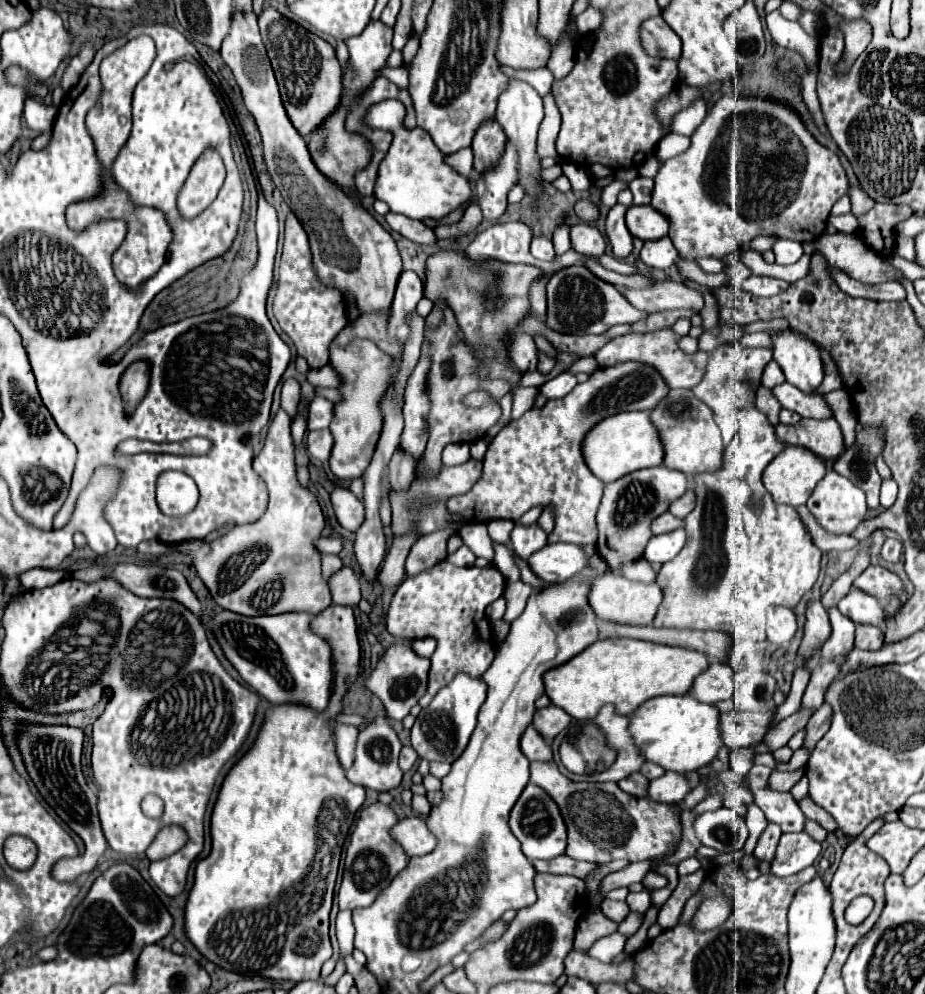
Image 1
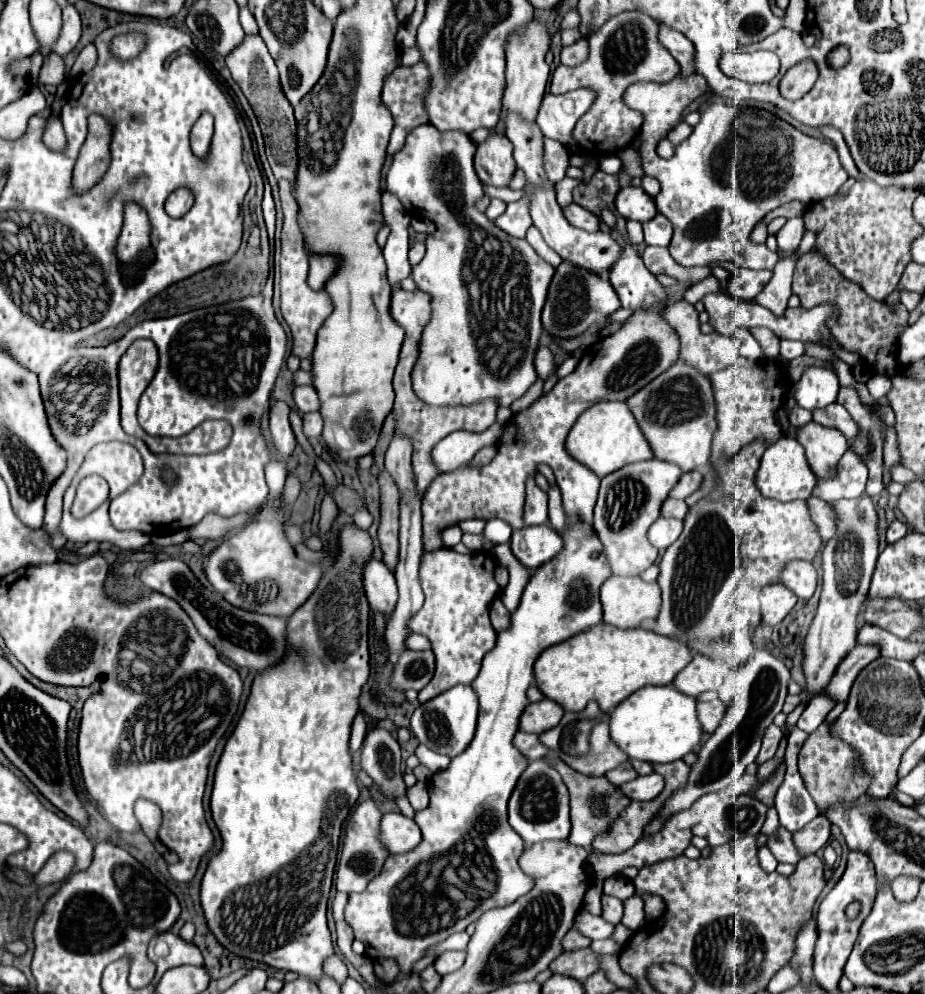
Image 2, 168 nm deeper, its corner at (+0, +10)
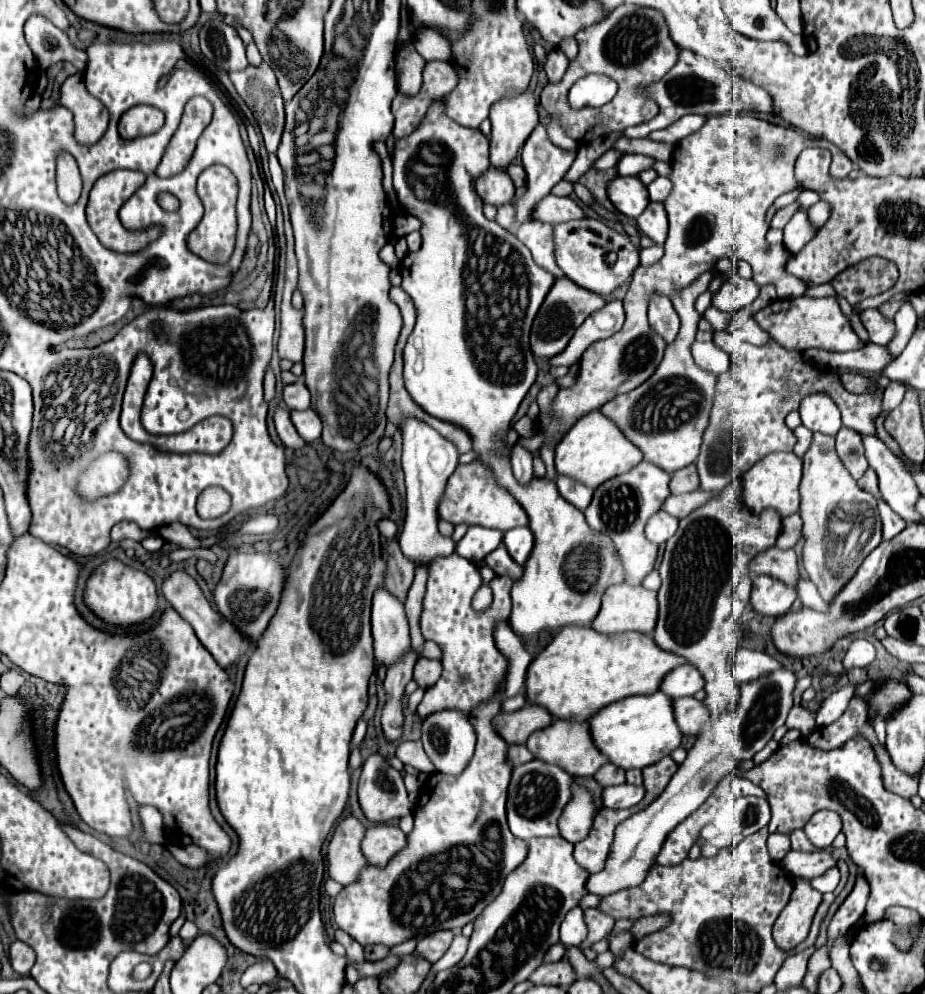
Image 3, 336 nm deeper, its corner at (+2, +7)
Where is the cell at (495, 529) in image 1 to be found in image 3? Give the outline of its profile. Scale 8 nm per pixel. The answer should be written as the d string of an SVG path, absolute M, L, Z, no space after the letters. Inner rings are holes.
M471 527L467 535L457 543L457 553L469 561L482 561L487 553L497 549L503 541L503 533L485 527Z

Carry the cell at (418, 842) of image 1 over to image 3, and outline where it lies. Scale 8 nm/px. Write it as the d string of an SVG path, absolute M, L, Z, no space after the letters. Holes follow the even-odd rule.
M377 823L367 829L363 839L363 855L367 855L369 865L385 867L397 853L407 847L407 835L389 823Z

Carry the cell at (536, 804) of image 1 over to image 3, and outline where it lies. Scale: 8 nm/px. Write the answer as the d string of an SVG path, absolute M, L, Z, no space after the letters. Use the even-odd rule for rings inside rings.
M533 759L529 763L515 767L507 797L507 819L511 833L515 833L523 841L529 841L533 837L557 837L557 821L571 799L569 783L571 775L567 771L563 771L559 765L543 763L541 759Z

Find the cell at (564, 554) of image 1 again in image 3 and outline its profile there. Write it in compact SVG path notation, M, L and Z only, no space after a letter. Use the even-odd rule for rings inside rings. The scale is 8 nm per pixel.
M517 527L517 529L507 531L505 535L507 535L507 537L503 537L503 545L507 543L505 547L507 547L509 555L511 555L519 565L523 565L523 563L529 559L533 547L535 547L535 535L533 535L533 531L531 531L529 527Z

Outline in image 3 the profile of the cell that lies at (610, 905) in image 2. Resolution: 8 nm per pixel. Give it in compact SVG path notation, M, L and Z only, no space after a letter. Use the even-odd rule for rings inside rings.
M597 907L585 909L585 919L587 919L587 925L589 925L589 935L587 935L587 943L581 949L591 947L599 939L607 937L613 931L613 925L615 925L615 919L611 915L607 915L607 913L603 915L603 911L597 909Z

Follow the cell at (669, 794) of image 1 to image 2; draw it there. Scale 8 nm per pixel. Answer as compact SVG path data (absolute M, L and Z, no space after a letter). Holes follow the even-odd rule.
M649 774L649 776L637 776L631 782L621 784L621 792L625 792L625 796L629 796L629 800L653 800L661 790L663 790L665 782L661 776L657 774Z

